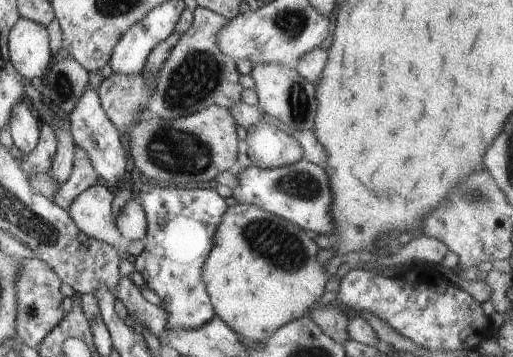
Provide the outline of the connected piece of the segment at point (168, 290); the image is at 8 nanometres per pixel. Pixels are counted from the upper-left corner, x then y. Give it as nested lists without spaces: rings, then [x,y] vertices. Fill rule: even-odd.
[[[138,179],[134,195],[142,200],[146,214],[147,234],[143,240],[144,251],[134,258],[135,268],[140,272],[147,284],[161,299],[161,307],[167,314],[167,329],[196,329],[207,324],[216,316],[206,282],[202,277],[204,262],[214,246],[213,237],[221,222],[222,216],[229,208],[225,199],[216,190],[183,189],[171,186],[160,186]]]

